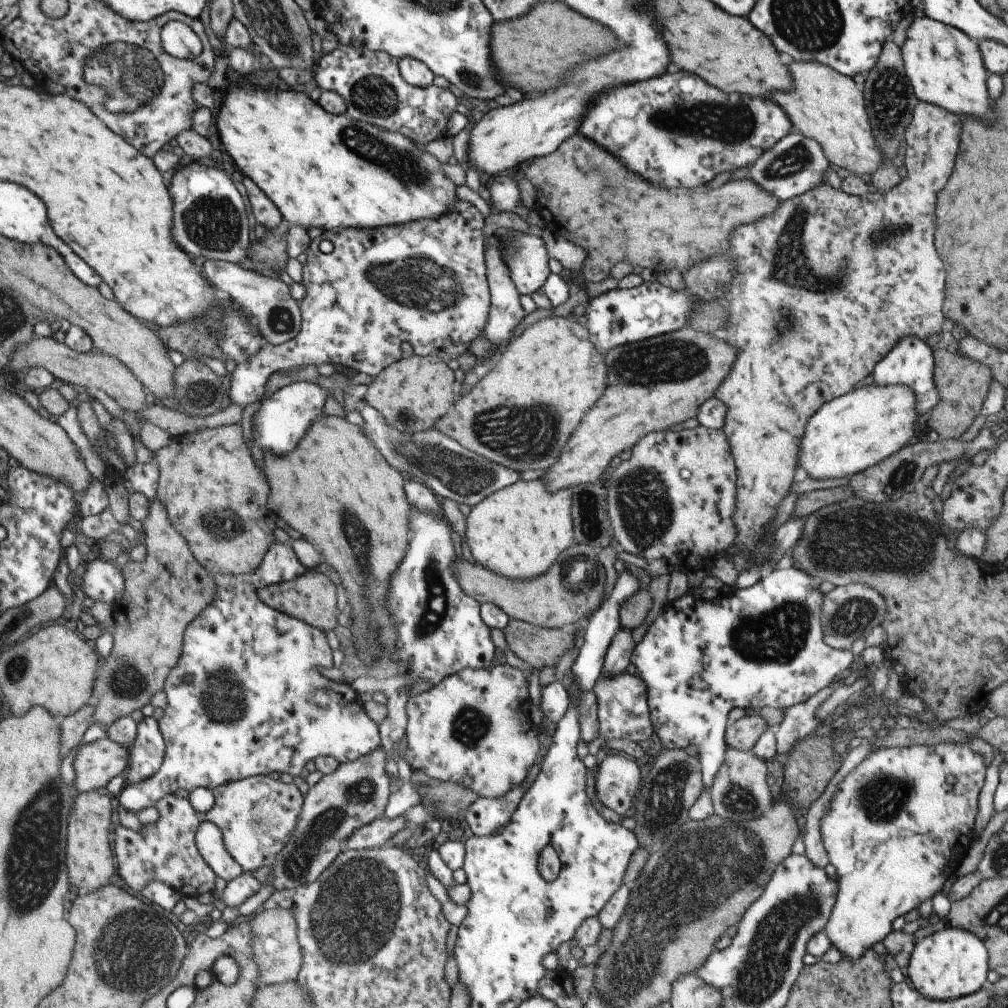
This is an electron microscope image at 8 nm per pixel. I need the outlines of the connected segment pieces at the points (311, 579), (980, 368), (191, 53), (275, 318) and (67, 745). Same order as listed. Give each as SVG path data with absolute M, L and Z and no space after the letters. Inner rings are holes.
M316 569L307 570L296 579L264 587L260 590L260 597L262 602L277 611L300 619L310 626L325 632L329 630L339 631L336 616L340 611L336 605L336 585Z
M938 345L933 351L935 383L939 390L938 404L926 415L927 424L938 434L940 441L959 439L978 414L986 399L988 387L993 379L990 369L984 364L960 356L960 352L950 353L946 347ZM958 380L964 390L958 396Z
M170 20L162 27L160 42L166 53L179 59L194 59L203 50L200 38L180 20Z
M216 259L204 262L202 276L206 276L206 280L218 291L230 296L238 306L252 316L266 344L283 345L298 336L301 329L301 308L290 295L290 286L282 280L260 275L243 264Z
M86 704L74 714L61 718L61 755L67 756L82 741L84 733L94 723L95 706Z

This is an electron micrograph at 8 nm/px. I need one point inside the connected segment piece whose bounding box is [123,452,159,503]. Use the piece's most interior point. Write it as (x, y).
(143, 477)

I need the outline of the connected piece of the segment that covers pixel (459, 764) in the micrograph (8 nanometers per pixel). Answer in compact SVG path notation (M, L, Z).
M508 663L462 669L430 690L407 700L407 748L404 758L414 771L424 771L432 778L468 787L478 797L503 797L510 789L523 783L531 766L540 759L538 752L543 742L531 721L529 700L526 675Z

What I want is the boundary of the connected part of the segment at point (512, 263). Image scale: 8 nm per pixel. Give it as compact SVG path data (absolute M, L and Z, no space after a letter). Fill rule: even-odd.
M500 227L496 234L499 242L500 254L504 262L509 266L509 271L520 294L532 294L534 291L543 288L550 272L548 266L549 256L546 251L546 245L541 237L536 234L526 234L522 231Z

